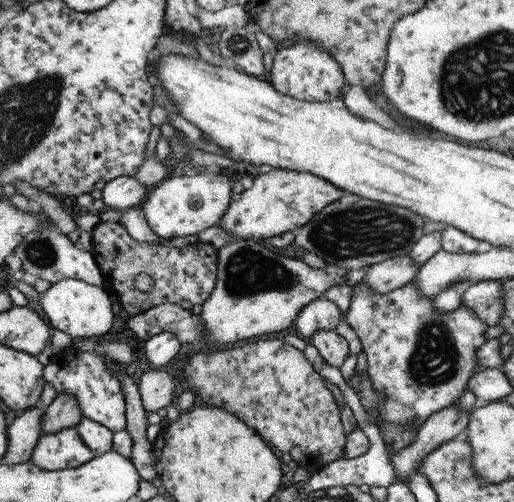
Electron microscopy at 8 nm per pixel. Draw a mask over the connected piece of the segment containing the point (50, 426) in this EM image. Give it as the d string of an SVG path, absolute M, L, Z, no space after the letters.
M59 393L41 419L41 423L43 423L42 433L57 433L57 431L67 429L67 427L77 428L82 417L83 413L79 409L77 399L69 393Z

